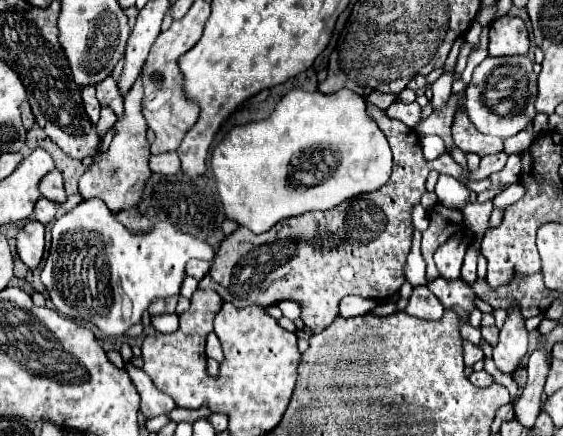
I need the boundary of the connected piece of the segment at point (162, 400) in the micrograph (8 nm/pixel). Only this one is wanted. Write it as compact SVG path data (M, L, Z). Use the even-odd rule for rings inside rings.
M126 363L126 371L130 373L130 379L134 381L134 385L142 397L140 411L144 413L144 417L150 419L150 417L158 417L158 415L168 415L176 407L172 397L166 395L164 391L160 391L158 387L154 387L152 379L142 369L136 369Z

